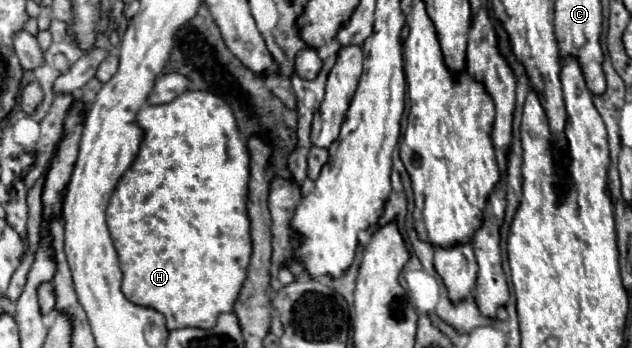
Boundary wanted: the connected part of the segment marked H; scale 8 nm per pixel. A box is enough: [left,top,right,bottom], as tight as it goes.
[106,90,252,330]

